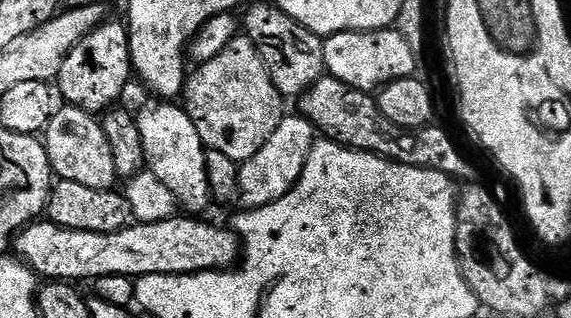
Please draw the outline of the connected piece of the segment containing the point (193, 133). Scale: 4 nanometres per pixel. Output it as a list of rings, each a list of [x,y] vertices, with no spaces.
[[[152,99],[136,113],[138,131],[142,131],[142,147],[146,151],[147,172],[158,175],[174,195],[177,206],[192,215],[200,215],[212,197],[208,182],[206,155],[208,149],[198,135],[198,127],[190,119],[187,109],[168,99]]]

